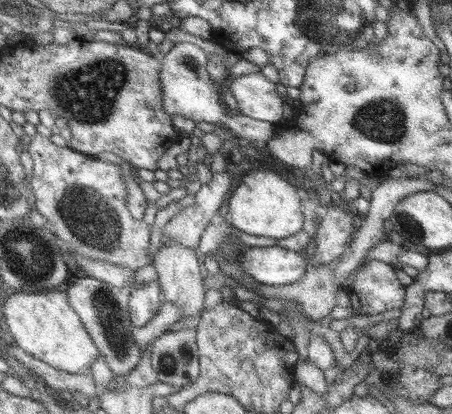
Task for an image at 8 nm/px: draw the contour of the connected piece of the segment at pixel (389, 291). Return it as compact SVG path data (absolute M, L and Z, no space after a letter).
M378 260L363 264L346 290L354 315L374 316L401 308L405 301L405 286L398 281L396 269Z

